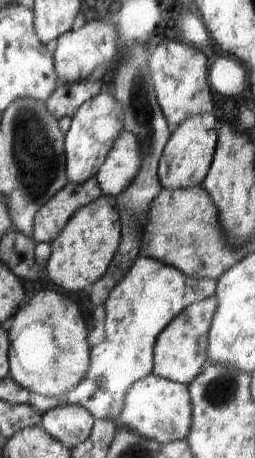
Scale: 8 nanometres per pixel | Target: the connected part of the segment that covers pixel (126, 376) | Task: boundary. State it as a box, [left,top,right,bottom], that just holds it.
[28,258,216,421]

